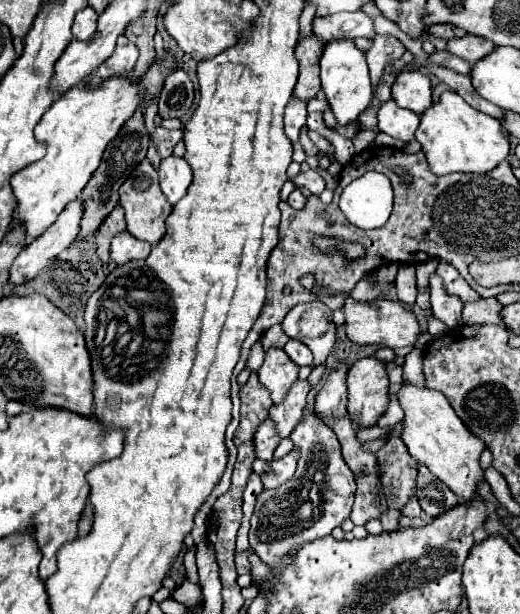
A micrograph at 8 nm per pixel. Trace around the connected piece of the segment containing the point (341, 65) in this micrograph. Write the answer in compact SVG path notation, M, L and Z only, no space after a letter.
M329 40L323 44L321 54L321 86L327 94L327 100L331 104L331 110L337 118L337 122L349 124L357 122L357 116L369 106L373 90L369 80L369 68L365 60L365 52L355 46L353 40Z

